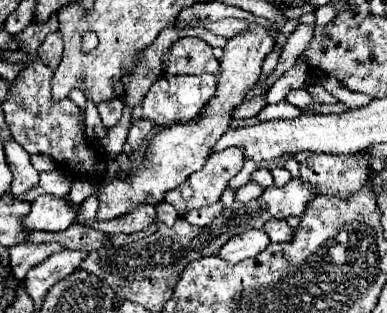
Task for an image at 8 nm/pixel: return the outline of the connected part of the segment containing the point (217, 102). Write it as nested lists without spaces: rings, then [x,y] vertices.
[[[248,22],[248,28],[234,38],[230,38],[224,46],[224,56],[220,60],[220,82],[214,98],[202,108],[200,118],[186,122],[186,124],[172,124],[164,130],[160,130],[146,152],[144,164],[134,170],[126,180],[110,180],[102,184],[100,188],[100,210],[98,210],[98,220],[110,220],[118,218],[126,212],[130,212],[136,204],[158,204],[164,200],[164,194],[176,186],[180,186],[190,174],[200,170],[208,156],[214,150],[214,144],[218,138],[226,132],[230,126],[232,110],[242,102],[244,94],[256,84],[260,76],[260,68],[264,58],[272,52],[274,48],[274,38],[272,32],[264,26],[252,26],[256,22]]]

